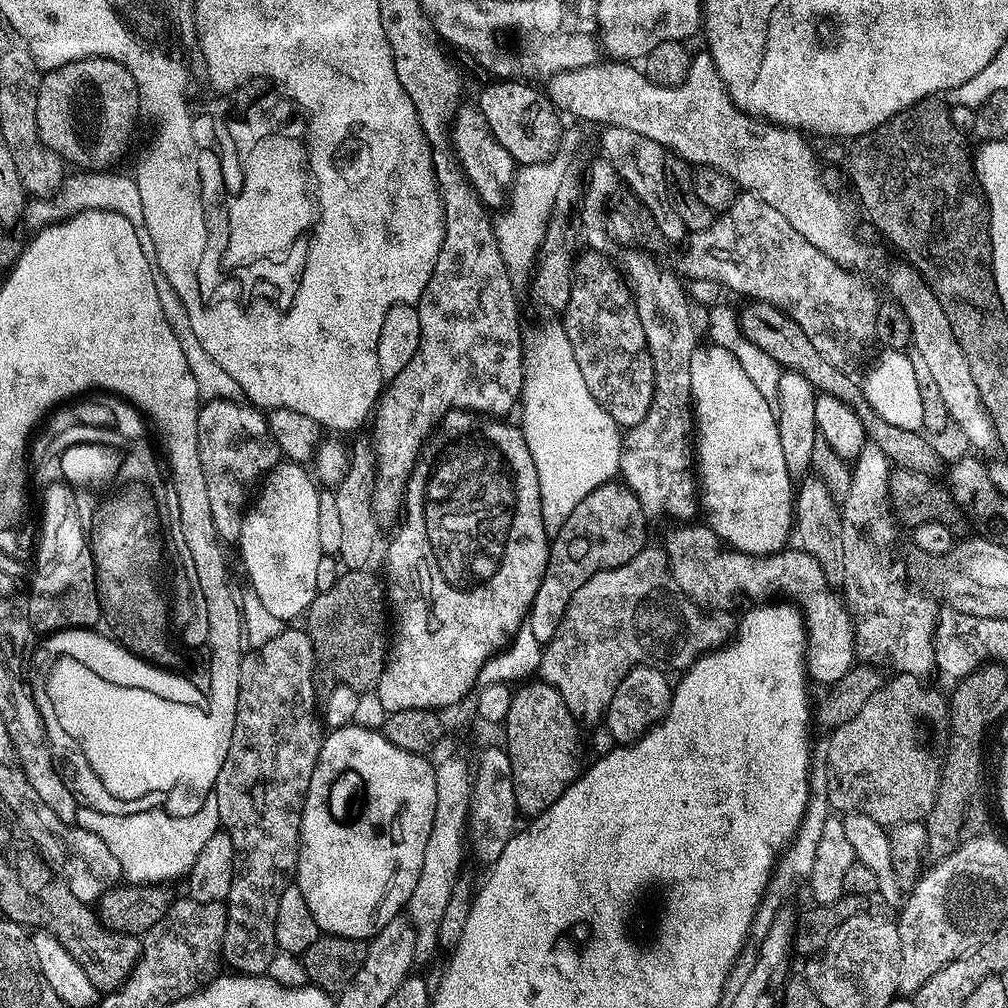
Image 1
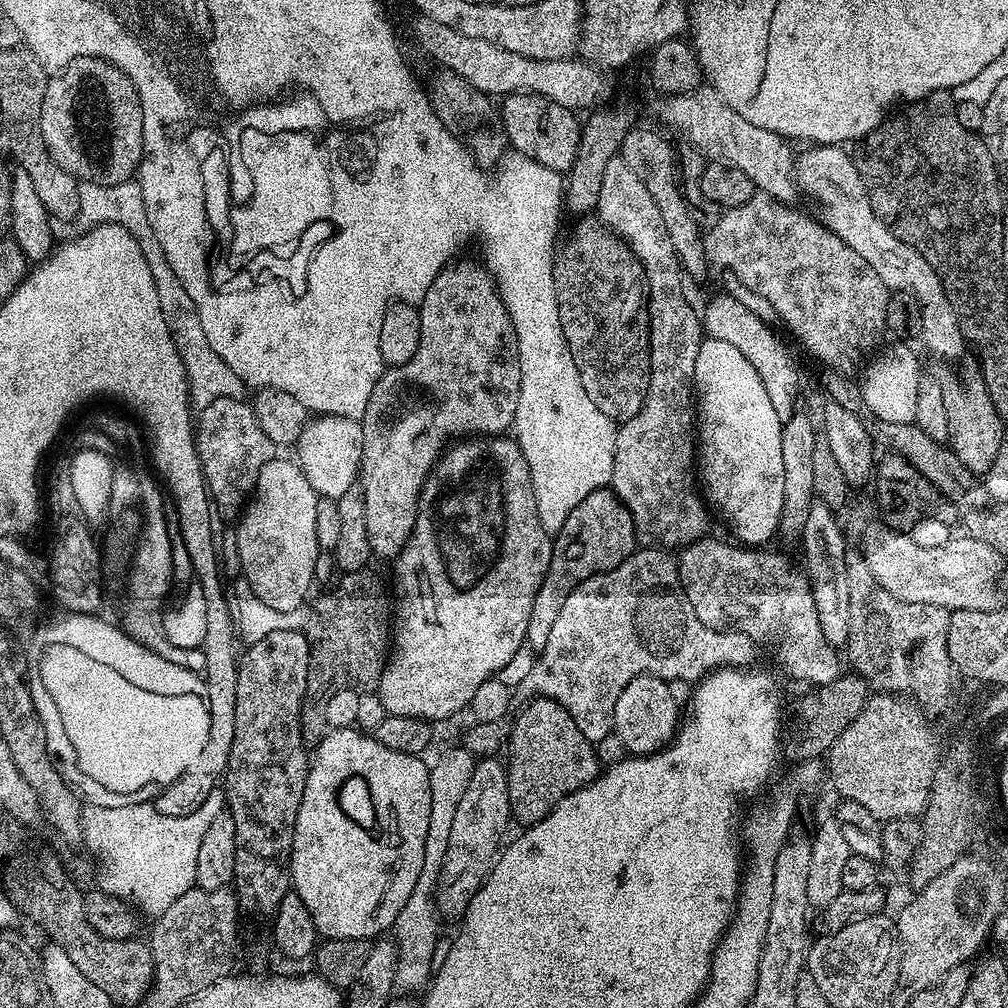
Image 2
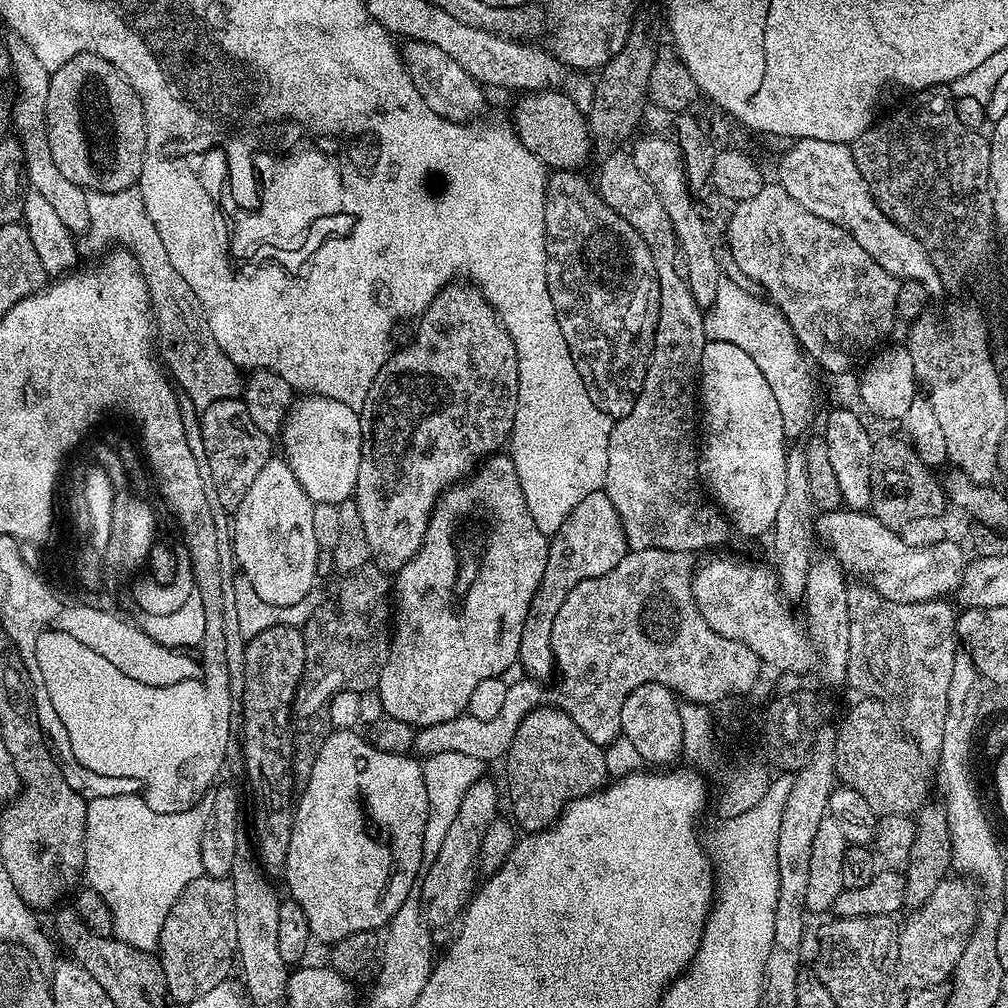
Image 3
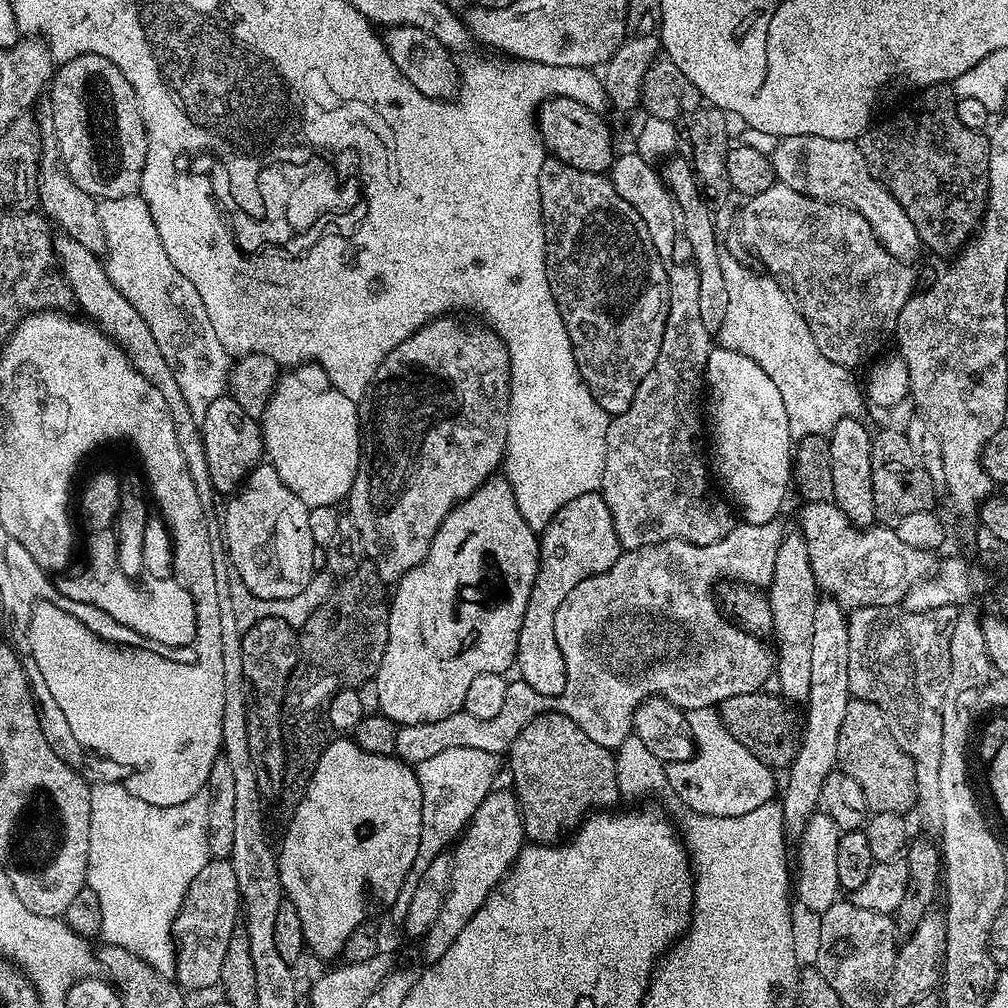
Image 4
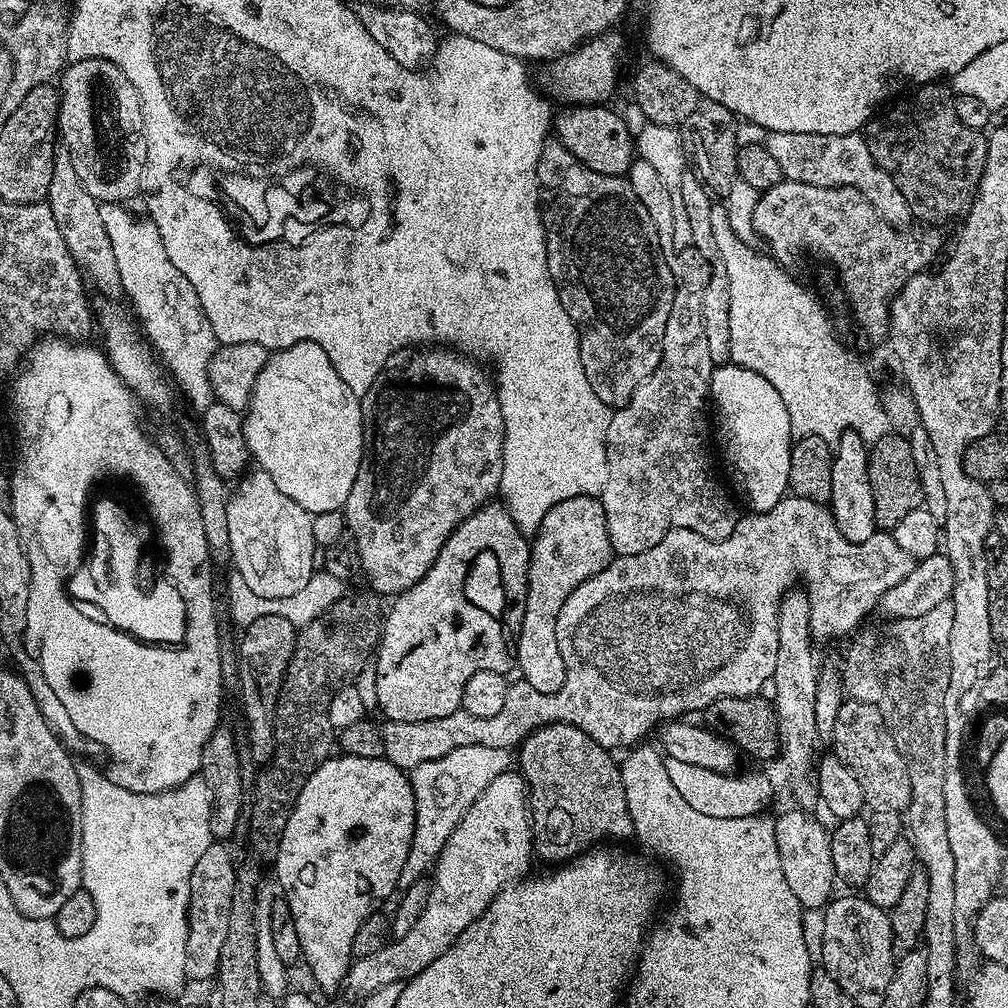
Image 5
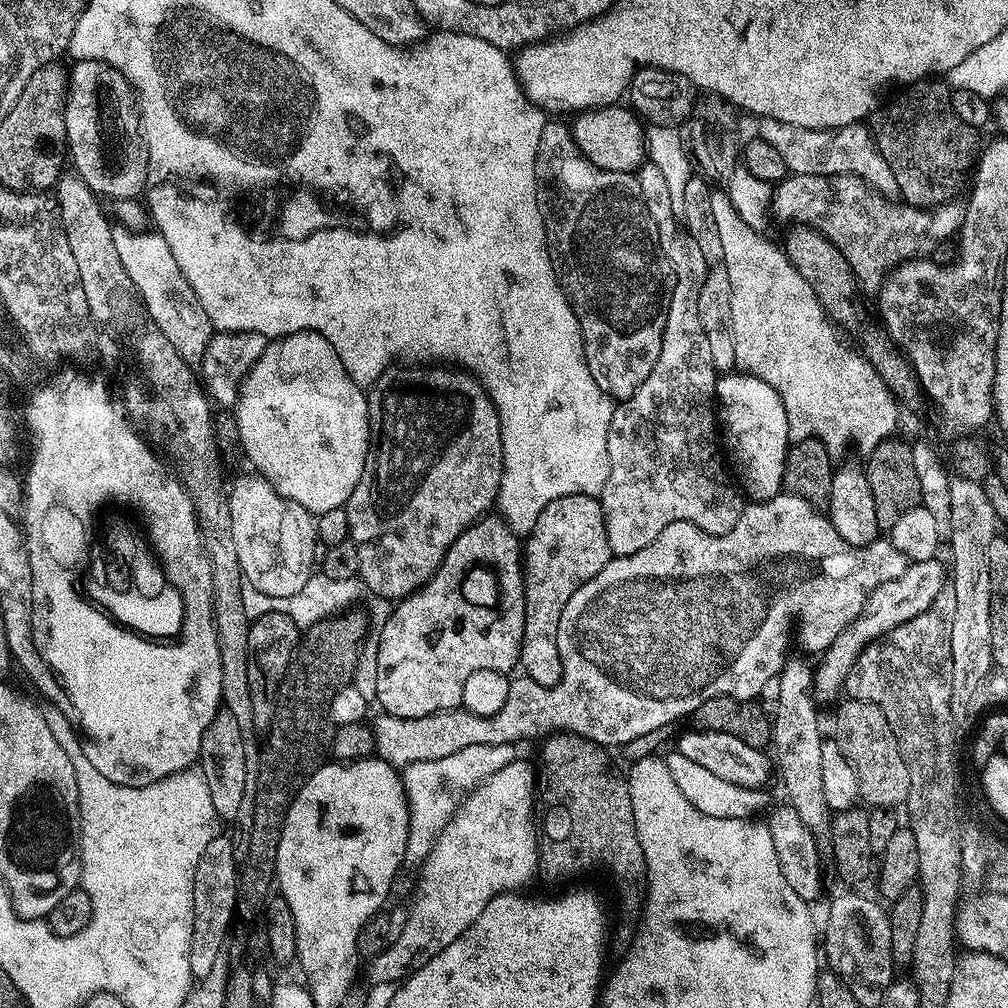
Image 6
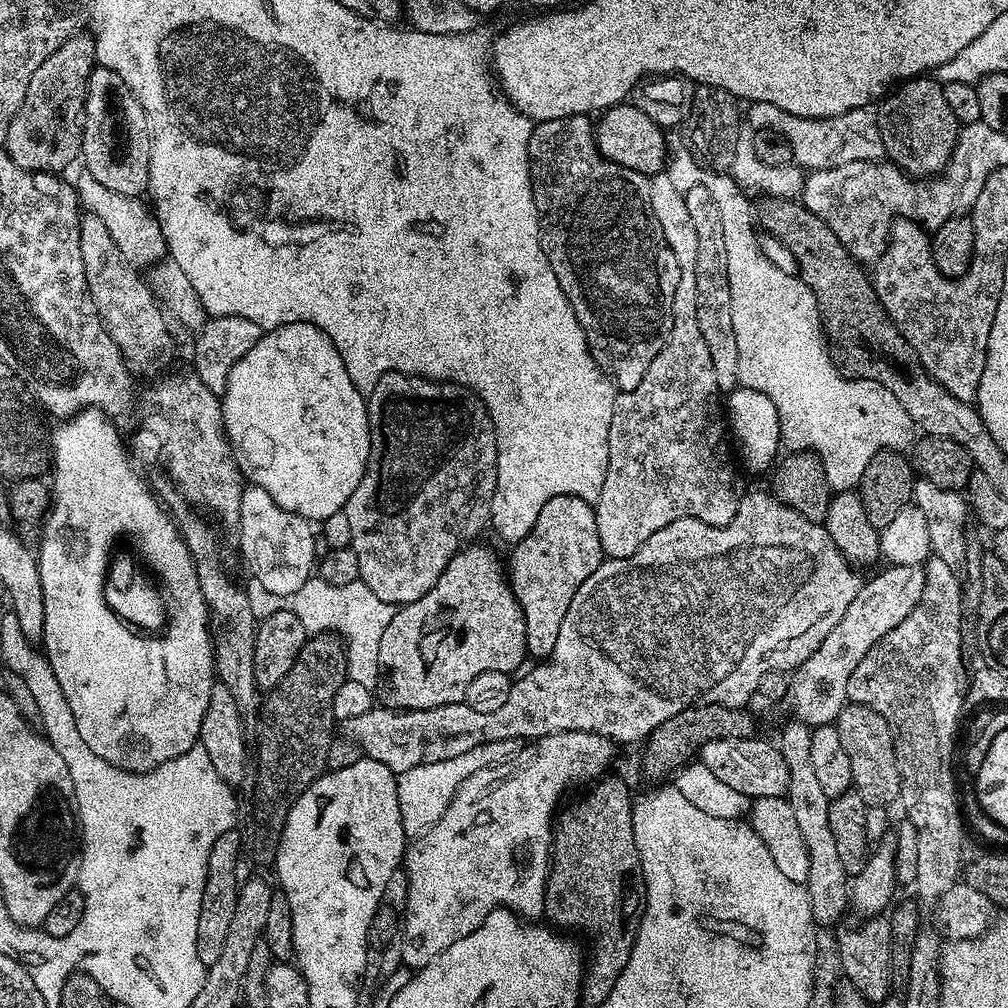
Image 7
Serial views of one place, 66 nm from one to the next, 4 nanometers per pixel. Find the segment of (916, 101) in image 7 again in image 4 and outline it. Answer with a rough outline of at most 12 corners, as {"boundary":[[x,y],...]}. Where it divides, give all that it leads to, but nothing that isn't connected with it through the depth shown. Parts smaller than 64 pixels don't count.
{"boundary":[[930,84],[859,137],[921,245],[952,258],[988,202],[990,146]]}

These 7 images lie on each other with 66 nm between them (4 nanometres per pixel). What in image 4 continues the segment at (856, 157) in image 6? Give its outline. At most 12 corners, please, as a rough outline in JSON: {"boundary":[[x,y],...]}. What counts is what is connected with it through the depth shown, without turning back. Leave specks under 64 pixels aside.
{"boundary":[[785,136],[779,183],[843,204],[895,260],[922,252],[918,230],[868,172],[856,140]]}

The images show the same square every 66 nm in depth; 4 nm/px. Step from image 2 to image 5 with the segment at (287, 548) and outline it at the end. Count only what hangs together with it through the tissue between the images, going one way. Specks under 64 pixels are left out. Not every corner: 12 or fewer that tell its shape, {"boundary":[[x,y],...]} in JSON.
{"boundary":[[249,471],[226,510],[235,575],[290,598],[318,560],[312,516]]}

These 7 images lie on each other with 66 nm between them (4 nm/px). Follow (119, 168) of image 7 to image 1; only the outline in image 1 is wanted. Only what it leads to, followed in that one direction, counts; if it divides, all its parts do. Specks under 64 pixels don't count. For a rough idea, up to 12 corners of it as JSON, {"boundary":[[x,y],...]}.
{"boundary":[[101,56],[43,73],[38,134],[86,172],[115,169],[142,105]]}

